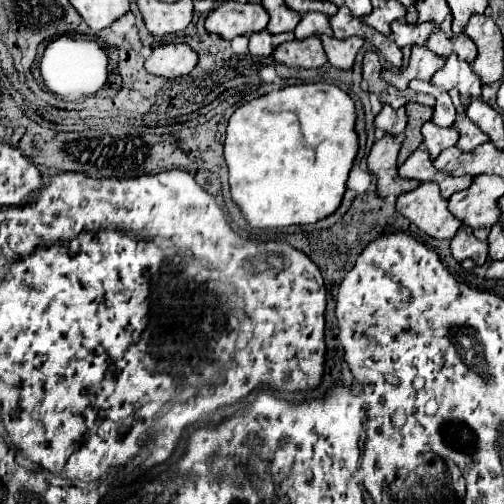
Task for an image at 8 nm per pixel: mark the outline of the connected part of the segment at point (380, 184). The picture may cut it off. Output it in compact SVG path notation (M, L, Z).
M383 136L377 140L367 156L367 168L377 178L377 194L379 198L387 196L401 196L419 186L417 180L403 180L397 174L397 154L399 154L399 142L391 136Z

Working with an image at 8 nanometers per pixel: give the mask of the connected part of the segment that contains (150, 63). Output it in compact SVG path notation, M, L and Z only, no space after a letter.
M171 42L155 46L151 56L145 60L145 70L161 78L177 78L189 74L197 64L197 52L183 42Z

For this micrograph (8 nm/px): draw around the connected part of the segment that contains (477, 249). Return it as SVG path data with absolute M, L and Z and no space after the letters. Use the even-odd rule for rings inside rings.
M461 226L455 238L451 240L451 254L457 262L471 258L477 266L483 266L487 260L487 242L475 240L475 236L471 236L471 230Z

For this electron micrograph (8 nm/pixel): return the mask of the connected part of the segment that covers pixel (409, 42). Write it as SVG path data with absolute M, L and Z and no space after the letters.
M393 22L391 24L391 38L393 42L403 48L403 46L425 46L427 38L435 30L435 24L423 22L423 24L407 24L407 22Z

